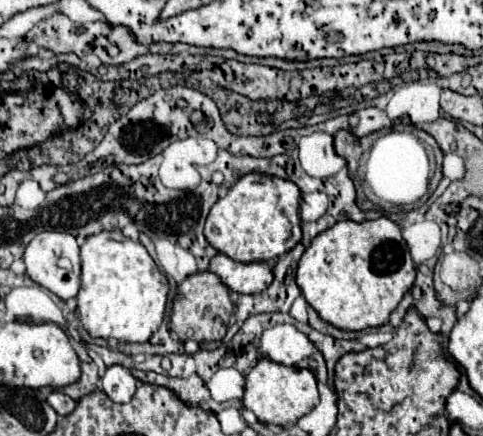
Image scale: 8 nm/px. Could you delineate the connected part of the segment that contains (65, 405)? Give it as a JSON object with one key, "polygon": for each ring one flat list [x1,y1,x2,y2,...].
{"polygon":[[52,391,52,393,48,395,48,403,54,407,54,411,56,411,58,415,70,415,70,413,74,411,74,407,76,407,76,401,70,399,68,395,60,393,60,391]]}

